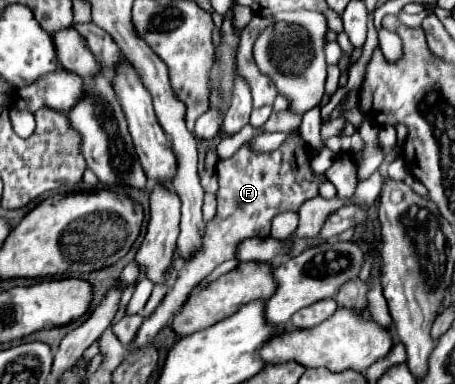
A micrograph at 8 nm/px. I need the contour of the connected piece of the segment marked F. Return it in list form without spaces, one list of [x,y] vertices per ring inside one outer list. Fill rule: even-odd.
[[[292,132],[290,138],[274,152],[256,152],[248,144],[244,144],[232,158],[218,160],[218,212],[216,218],[206,224],[202,254],[196,254],[186,264],[182,264],[174,288],[168,292],[168,296],[162,300],[156,312],[142,322],[132,346],[144,346],[144,342],[150,342],[166,326],[170,316],[186,302],[188,294],[196,288],[196,284],[200,284],[218,264],[234,258],[238,242],[252,236],[270,236],[274,216],[282,212],[298,212],[306,200],[316,198],[320,194],[318,188],[322,182],[326,182],[326,176],[314,174],[310,170],[312,156],[308,152],[310,150],[300,138],[300,132]]]

